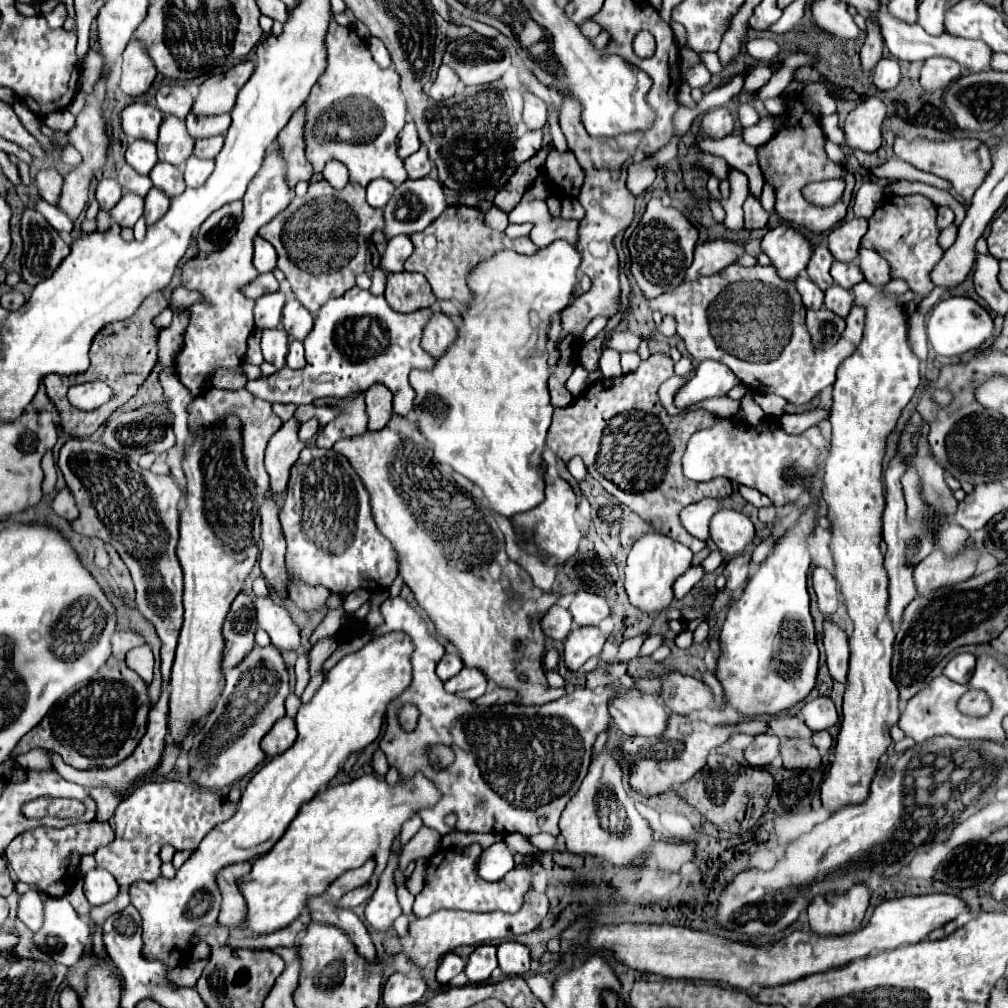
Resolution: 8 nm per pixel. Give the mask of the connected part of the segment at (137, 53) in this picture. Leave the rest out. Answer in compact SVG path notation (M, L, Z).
M131 40L123 52L123 64L121 64L121 84L119 88L127 96L141 96L149 90L151 82L155 80L157 70L153 68L153 62L149 62L149 56L145 56L145 50L137 40Z

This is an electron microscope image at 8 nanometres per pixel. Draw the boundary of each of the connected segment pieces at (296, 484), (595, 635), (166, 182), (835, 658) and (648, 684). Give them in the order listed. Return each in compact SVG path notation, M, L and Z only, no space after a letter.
M305 446L291 468L287 498L279 512L287 540L285 566L297 584L325 586L341 600L357 588L389 588L397 576L397 554L377 532L369 508L369 494L349 460L335 450Z
M577 626L569 632L565 638L565 666L569 670L579 670L589 658L599 656L603 650L605 638L599 634L599 628L595 626Z
M157 164L151 172L149 178L153 182L153 186L161 192L165 192L169 198L179 196L185 190L185 182L183 182L183 172L171 164Z
M825 618L823 622L823 644L831 676L839 682L847 682L847 670L849 670L847 634L831 618Z
M653 678L653 680L637 680L635 686L637 686L641 692L647 692L647 694L659 694L661 682L659 682L659 678Z

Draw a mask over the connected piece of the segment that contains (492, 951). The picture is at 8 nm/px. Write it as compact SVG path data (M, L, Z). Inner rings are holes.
M485 944L485 946L475 948L475 952L469 956L465 974L467 974L469 982L477 984L477 982L489 980L489 976L495 968L497 968L497 948L491 944Z

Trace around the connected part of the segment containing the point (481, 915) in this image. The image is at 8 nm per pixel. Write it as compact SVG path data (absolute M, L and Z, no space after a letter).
M529 890L525 894L523 906L515 914L505 912L461 912L461 910L437 910L425 918L413 918L409 922L409 934L407 936L387 936L383 940L385 952L391 956L403 954L407 956L415 966L419 968L433 968L437 966L437 960L441 956L453 952L453 948L459 946L477 946L483 942L493 940L505 940L509 936L519 936L533 932L541 920L549 912L549 898L537 890Z

